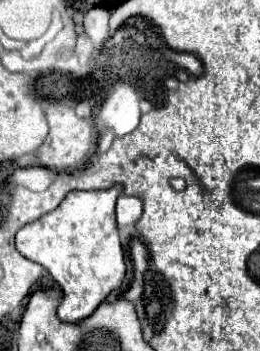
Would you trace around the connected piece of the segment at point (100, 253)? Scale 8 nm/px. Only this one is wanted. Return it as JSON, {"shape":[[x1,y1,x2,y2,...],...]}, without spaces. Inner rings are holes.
{"shape":[[121,185,103,191,73,191,55,211,17,233,17,251,29,261,43,265,61,285,63,301,57,309,61,321,77,323,89,317,123,283,125,261,115,221,115,201,121,191]]}

